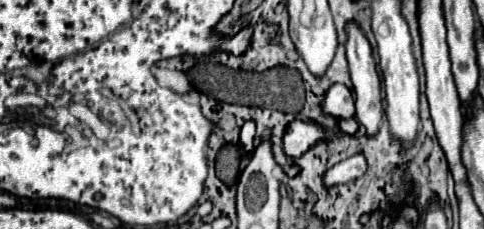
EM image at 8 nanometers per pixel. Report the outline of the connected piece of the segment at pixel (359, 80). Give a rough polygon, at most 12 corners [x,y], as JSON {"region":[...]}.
{"region":[[347,25],[355,119],[375,135],[383,119],[379,75],[369,41]]}

